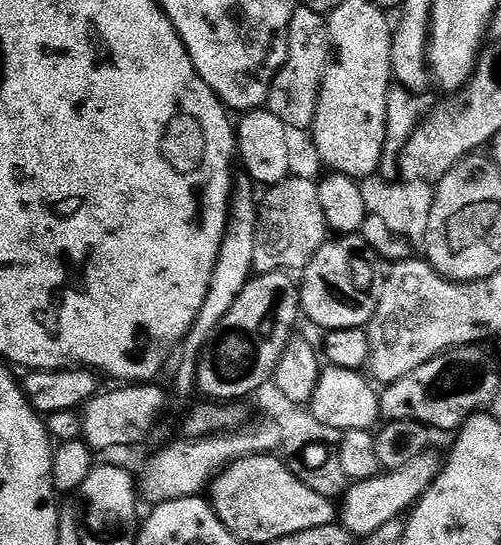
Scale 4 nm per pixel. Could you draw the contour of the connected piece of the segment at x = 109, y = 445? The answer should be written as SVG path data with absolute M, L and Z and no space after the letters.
M127 383L124 384L122 387L115 387L119 389L111 389L106 393L106 391L100 391L95 394L94 397L90 397L88 399L87 404L82 406L81 409L81 416L83 419L83 434L82 440L86 441L87 446L91 448L93 451L100 451L99 449L123 449L126 445L135 445L138 441L143 441L146 439L147 436L150 435L151 432L155 429L155 424L159 421L159 416L163 413L163 408L167 405L167 397L163 394L163 389L159 386L159 383Z

